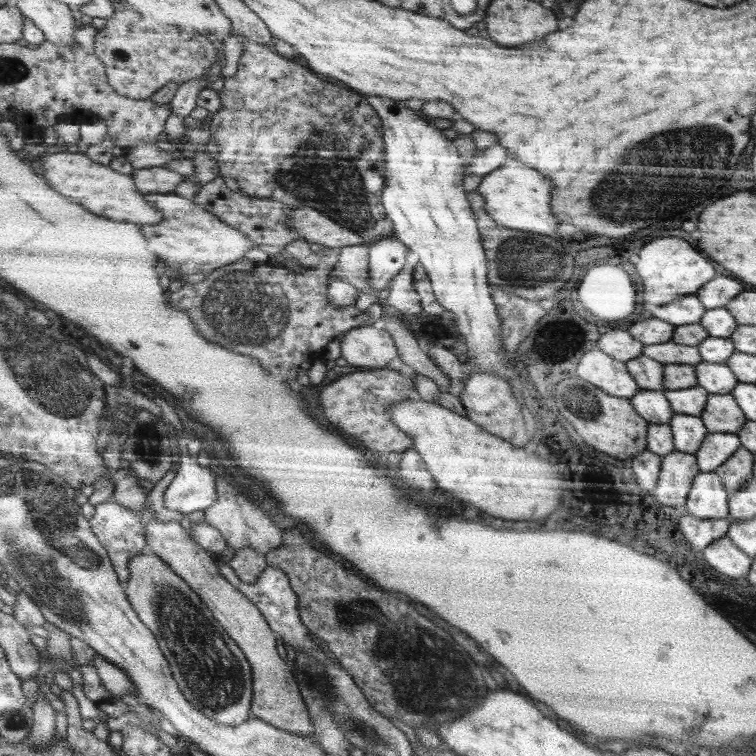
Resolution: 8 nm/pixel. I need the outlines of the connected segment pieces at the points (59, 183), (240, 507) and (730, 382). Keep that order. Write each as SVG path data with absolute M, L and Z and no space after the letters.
M60 152L58 154L48 155L48 158L42 158L42 166L46 168L46 180L50 182L50 186L54 186L60 194L66 195L66 198L72 198L74 202L82 202L82 206L86 206L88 210L94 210L94 214L102 214L106 218L114 220L128 220L138 225L153 225L162 223L162 219L166 214L162 214L162 210L158 210L156 206L148 198L146 194L138 190L138 184L134 180L133 175L122 174L109 165L103 165L94 162L89 154L81 154L74 152Z
M218 476L217 492L219 498L216 505L204 511L205 521L221 533L229 547L235 550L254 547L256 552L265 556L272 549L285 544L282 532L272 524L272 520L264 514L264 510L258 510L250 500L246 500L244 494L240 494L234 486L230 486L228 480L222 476Z
M700 362L696 366L698 386L705 387L709 393L726 394L738 383L733 370L726 362L712 363Z

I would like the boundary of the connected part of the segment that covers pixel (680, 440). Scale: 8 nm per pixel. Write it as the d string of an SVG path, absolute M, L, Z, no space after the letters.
M675 414L669 422L676 451L695 454L709 436L705 421L699 416Z

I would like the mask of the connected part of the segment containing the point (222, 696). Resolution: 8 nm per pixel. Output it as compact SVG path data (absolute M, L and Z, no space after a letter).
M146 549L132 558L129 568L132 577L125 587L129 599L141 619L155 633L163 650L166 650L170 670L173 670L177 685L185 697L208 718L223 725L241 725L248 721L248 712L252 712L250 700L253 700L252 672L247 658L214 618L213 611L202 602L197 591L189 587L166 560L152 550Z

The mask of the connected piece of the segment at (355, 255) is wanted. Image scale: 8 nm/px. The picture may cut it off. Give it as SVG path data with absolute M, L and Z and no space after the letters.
M366 244L345 246L338 251L338 262L334 265L329 279L348 281L359 291L376 296L369 274L369 246Z

